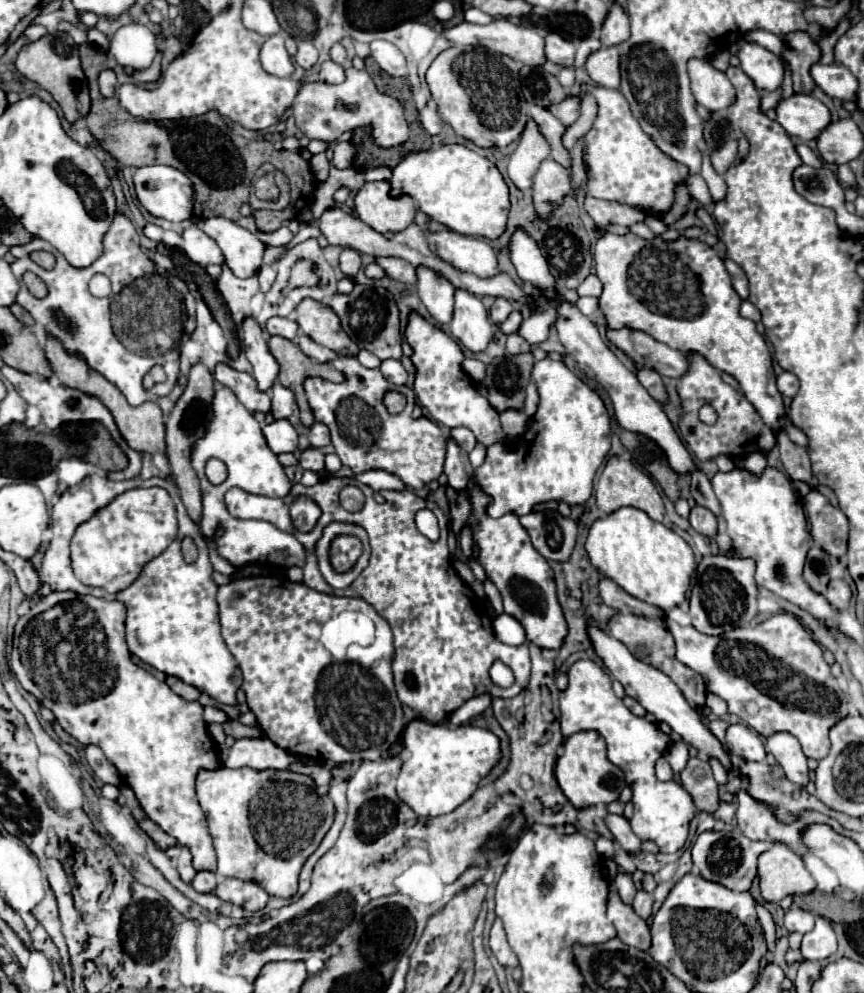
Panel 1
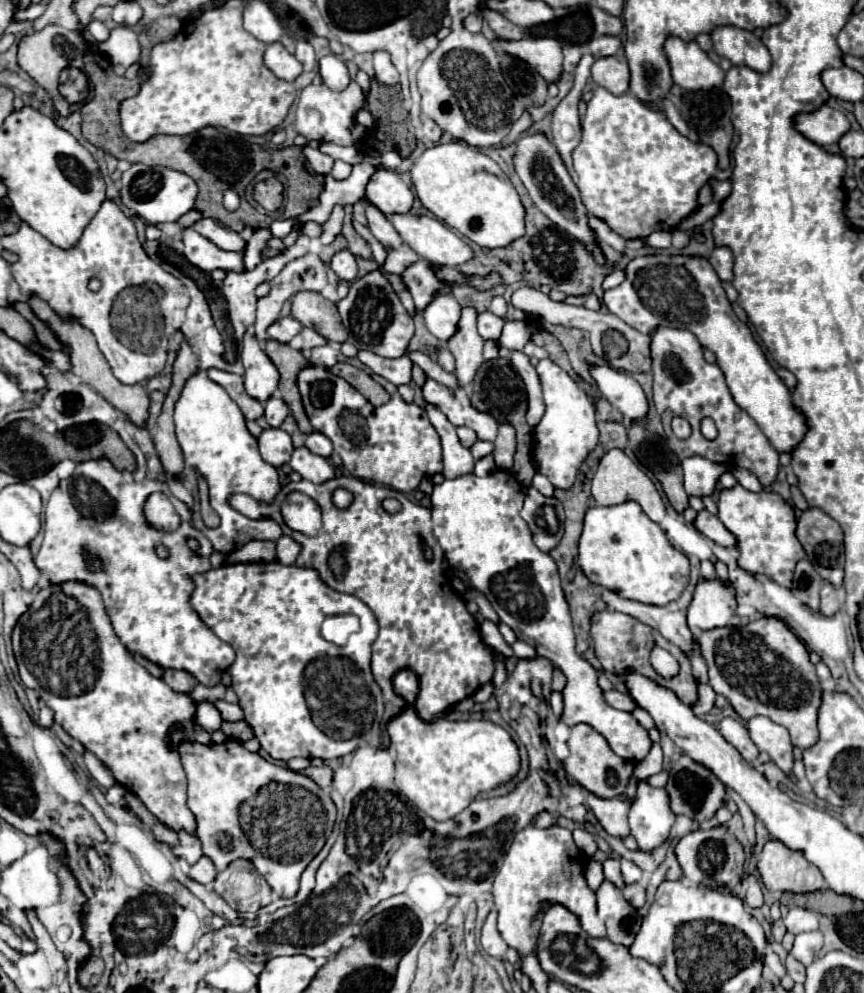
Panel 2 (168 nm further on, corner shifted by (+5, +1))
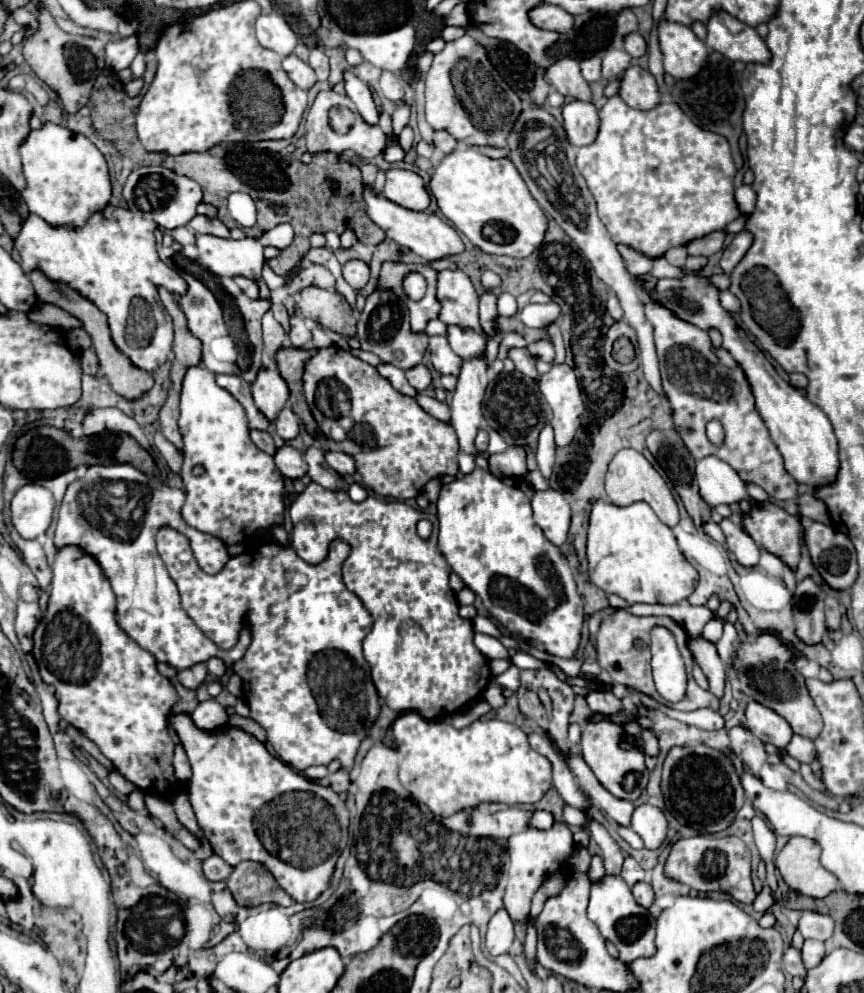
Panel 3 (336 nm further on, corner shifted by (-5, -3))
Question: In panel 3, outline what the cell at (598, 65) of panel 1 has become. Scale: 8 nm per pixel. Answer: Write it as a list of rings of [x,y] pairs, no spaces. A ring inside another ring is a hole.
[[[630,67],[624,71],[622,85],[620,85],[620,97],[632,109],[642,109],[642,111],[652,109],[662,101],[662,93],[656,85],[654,75],[640,67]]]

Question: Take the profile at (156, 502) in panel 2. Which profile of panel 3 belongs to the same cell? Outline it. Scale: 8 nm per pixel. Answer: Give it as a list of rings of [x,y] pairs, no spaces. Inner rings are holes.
[[[204,365],[188,367],[184,375],[178,425],[184,437],[184,465],[180,475],[188,495],[184,505],[188,525],[232,545],[284,521],[284,479],[274,459],[250,441],[244,409],[240,409],[240,403],[226,389],[216,385],[214,373]],[[196,465],[204,467],[200,477],[192,475]]]

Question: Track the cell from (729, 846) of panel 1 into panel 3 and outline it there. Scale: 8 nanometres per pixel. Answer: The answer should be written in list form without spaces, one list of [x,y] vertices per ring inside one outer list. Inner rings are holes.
[[[696,835],[690,839],[678,839],[672,845],[672,851],[664,865],[666,877],[688,885],[692,891],[724,891],[730,893],[736,901],[752,905],[756,899],[756,891],[752,885],[752,869],[750,869],[750,851],[746,843],[738,837],[704,837]]]

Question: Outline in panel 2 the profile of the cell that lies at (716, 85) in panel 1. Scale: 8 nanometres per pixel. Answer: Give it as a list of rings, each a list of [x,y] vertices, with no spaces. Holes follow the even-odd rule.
[[[668,37],[664,51],[672,67],[672,79],[684,91],[710,91],[722,85],[724,71],[698,47],[698,43],[684,43],[678,37]]]

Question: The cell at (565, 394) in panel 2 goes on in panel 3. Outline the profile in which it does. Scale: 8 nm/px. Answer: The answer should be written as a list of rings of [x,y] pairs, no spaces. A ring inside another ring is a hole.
[[[566,363],[554,365],[538,379],[538,387],[554,413],[552,427],[556,445],[568,445],[580,427],[580,417],[584,413],[584,395],[574,369]]]

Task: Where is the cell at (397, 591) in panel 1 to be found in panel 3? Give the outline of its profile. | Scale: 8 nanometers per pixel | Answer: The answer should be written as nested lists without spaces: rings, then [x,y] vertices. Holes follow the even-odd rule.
[[[310,483],[300,495],[298,495],[298,499],[292,503],[292,507],[290,507],[290,519],[292,519],[292,547],[296,549],[296,553],[306,561],[306,563],[310,563],[310,565],[318,565],[318,563],[322,563],[326,557],[328,557],[328,547],[330,547],[330,543],[334,541],[334,539],[342,539],[344,543],[348,543],[350,545],[350,555],[348,555],[348,559],[344,561],[344,565],[342,565],[342,581],[344,581],[344,585],[346,585],[346,589],[348,591],[352,591],[354,595],[358,595],[360,597],[360,601],[366,605],[366,609],[370,611],[370,615],[372,615],[372,629],[370,629],[370,633],[364,637],[364,641],[362,641],[362,649],[364,649],[364,657],[366,657],[366,661],[370,663],[370,675],[372,675],[372,681],[374,681],[374,685],[376,685],[376,691],[378,691],[378,695],[380,695],[380,699],[390,707],[390,709],[394,709],[394,711],[416,711],[416,713],[420,713],[424,719],[434,719],[434,717],[440,717],[440,715],[444,715],[444,711],[448,711],[448,713],[452,713],[452,711],[456,711],[456,709],[460,709],[460,707],[464,707],[464,705],[468,705],[470,701],[474,701],[478,695],[480,695],[480,691],[484,691],[486,689],[486,685],[488,685],[488,679],[490,679],[490,665],[488,665],[488,659],[474,647],[474,643],[472,643],[472,637],[474,637],[474,629],[472,629],[472,623],[468,621],[468,619],[462,619],[460,615],[458,615],[458,601],[456,601],[456,595],[454,595],[454,591],[450,589],[450,585],[448,585],[448,577],[450,577],[450,569],[448,569],[448,563],[444,561],[444,557],[440,557],[440,553],[438,553],[438,549],[436,549],[436,537],[430,537],[430,539],[420,539],[418,537],[418,533],[416,533],[416,523],[420,521],[420,519],[430,519],[432,523],[434,523],[434,527],[436,527],[436,517],[434,515],[430,515],[430,513],[424,513],[424,511],[418,511],[418,509],[412,509],[412,507],[408,507],[406,503],[402,503],[402,501],[384,501],[384,499],[378,499],[378,497],[374,497],[374,495],[370,495],[368,499],[364,499],[362,503],[354,503],[350,497],[348,497],[348,493],[346,491],[328,491],[328,489],[324,489],[322,485],[316,485],[316,483]]]

